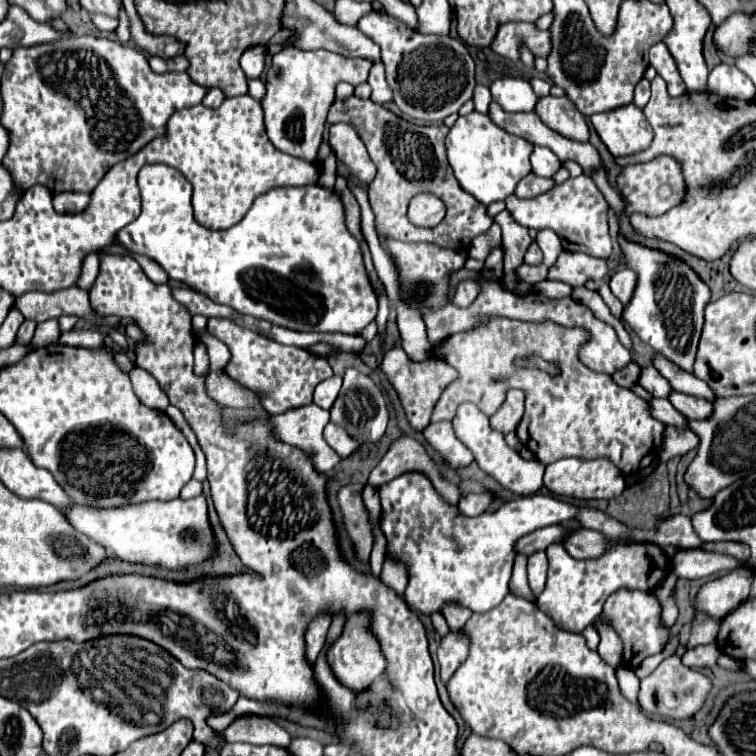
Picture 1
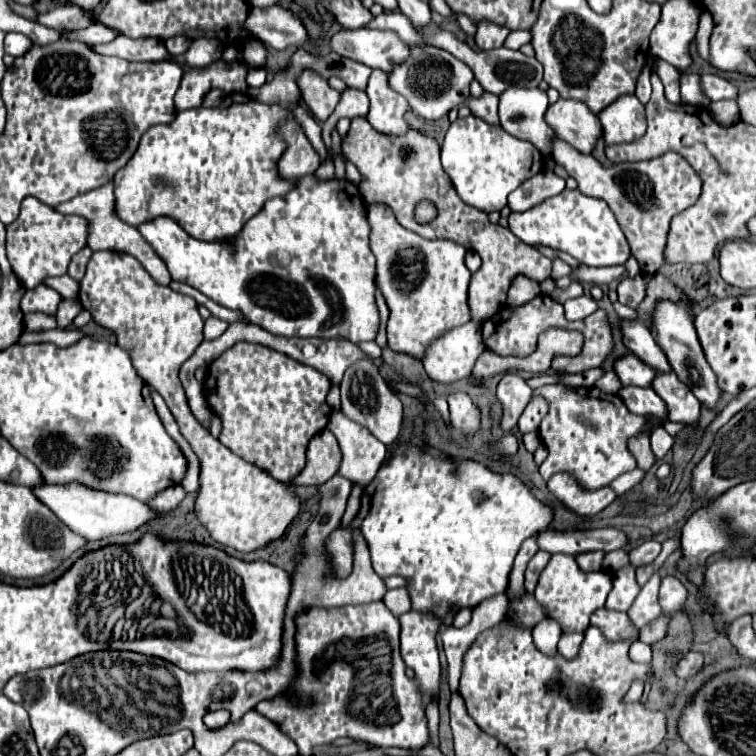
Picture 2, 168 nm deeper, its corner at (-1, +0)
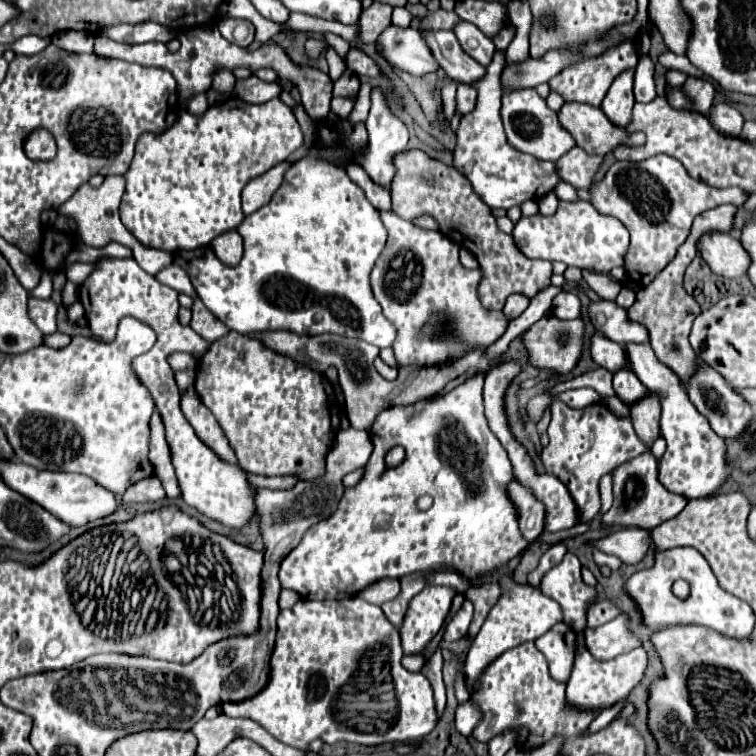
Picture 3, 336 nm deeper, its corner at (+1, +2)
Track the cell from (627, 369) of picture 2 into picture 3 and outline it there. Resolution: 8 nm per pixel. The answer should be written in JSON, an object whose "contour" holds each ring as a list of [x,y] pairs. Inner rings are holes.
{"contour":[[[594,332],[592,340],[590,340],[590,354],[598,366],[602,366],[610,372],[618,372],[628,366],[628,358],[626,358],[624,348],[618,342],[608,340],[600,332]]]}

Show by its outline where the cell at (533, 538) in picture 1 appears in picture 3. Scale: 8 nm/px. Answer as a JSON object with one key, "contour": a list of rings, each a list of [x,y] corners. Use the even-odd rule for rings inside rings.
{"contour":[[[624,528],[598,540],[596,548],[618,556],[624,564],[638,564],[650,550],[650,532],[642,528]]]}

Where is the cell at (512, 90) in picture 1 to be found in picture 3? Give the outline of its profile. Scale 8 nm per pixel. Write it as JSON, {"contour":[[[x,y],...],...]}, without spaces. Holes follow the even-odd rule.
{"contour":[[[522,88],[518,92],[504,92],[504,96],[502,96],[502,120],[504,120],[508,142],[514,148],[518,148],[520,152],[530,154],[538,160],[556,162],[562,154],[566,154],[570,148],[576,146],[576,140],[558,122],[556,112],[552,112],[546,106],[544,98],[540,98],[534,88]]]}

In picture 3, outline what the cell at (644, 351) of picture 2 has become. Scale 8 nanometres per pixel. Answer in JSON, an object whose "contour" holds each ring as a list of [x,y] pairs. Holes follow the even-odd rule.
{"contour":[[[610,300],[590,302],[588,316],[598,332],[602,332],[606,338],[618,344],[626,344],[626,342],[646,344],[648,342],[646,328],[628,320],[626,310],[620,308],[616,302],[610,302]]]}

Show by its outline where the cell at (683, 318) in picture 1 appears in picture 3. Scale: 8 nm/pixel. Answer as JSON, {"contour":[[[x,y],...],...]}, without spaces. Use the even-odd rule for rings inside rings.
{"contour":[[[700,362],[698,366],[698,372],[696,376],[688,382],[688,396],[692,400],[692,404],[696,406],[696,410],[708,418],[710,422],[710,428],[724,440],[736,440],[738,436],[742,436],[742,432],[746,432],[746,424],[750,424],[750,420],[754,418],[754,412],[750,408],[750,404],[738,396],[732,386],[722,378],[718,376],[716,370],[712,370],[708,364]]]}

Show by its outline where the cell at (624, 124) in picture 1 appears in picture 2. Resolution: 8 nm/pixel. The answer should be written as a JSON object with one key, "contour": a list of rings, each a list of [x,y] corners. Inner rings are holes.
{"contour":[[[626,94],[618,98],[618,102],[612,102],[612,106],[598,114],[598,120],[602,124],[602,138],[606,146],[632,142],[642,138],[646,130],[644,106],[634,94]]]}

